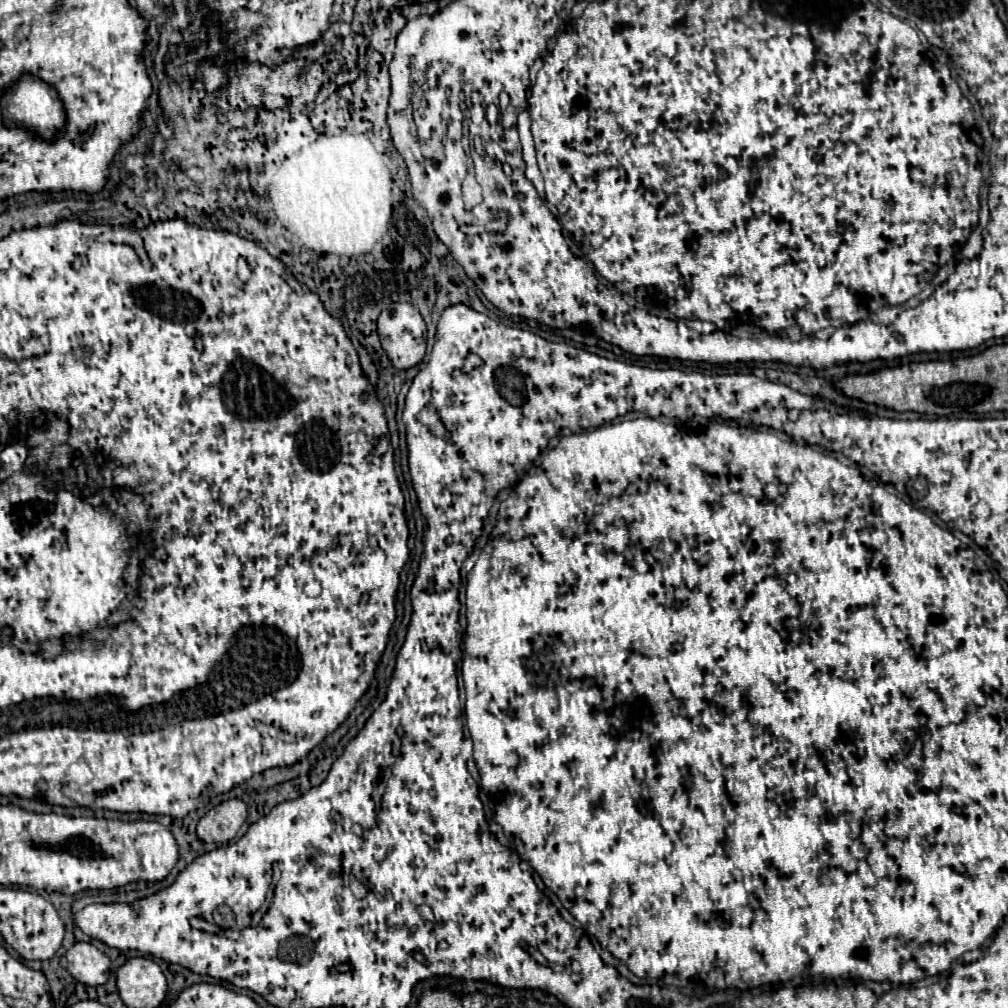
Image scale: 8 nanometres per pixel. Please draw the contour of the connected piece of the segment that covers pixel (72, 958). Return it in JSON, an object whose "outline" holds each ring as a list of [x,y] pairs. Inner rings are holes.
{"outline":[[[78,942],[66,952],[68,972],[86,986],[100,986],[110,976],[110,958],[94,944]]]}

